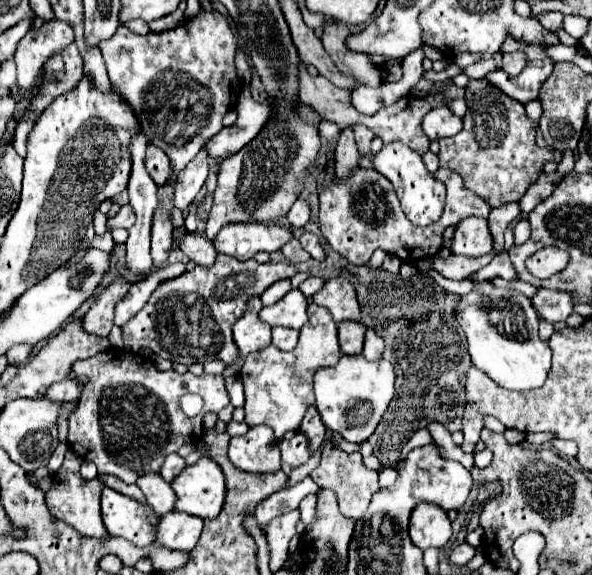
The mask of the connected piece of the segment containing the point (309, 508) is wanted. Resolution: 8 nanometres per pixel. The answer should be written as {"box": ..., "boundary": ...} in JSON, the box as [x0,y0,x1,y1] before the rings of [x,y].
{"box":[300,495,316,527],"boundary":[[[308,495],[306,501],[300,503],[300,511],[302,511],[302,523],[306,523],[306,527],[316,519],[316,495]]]}

